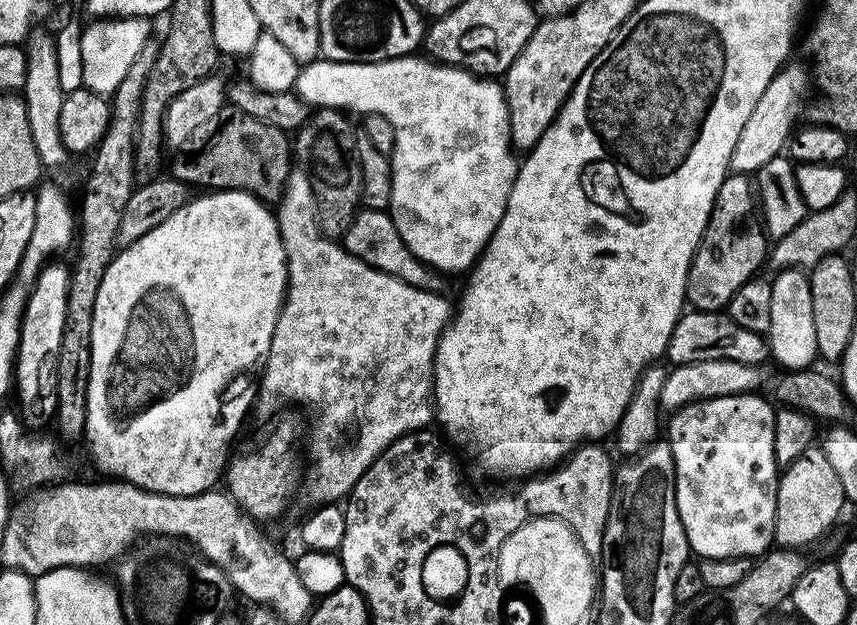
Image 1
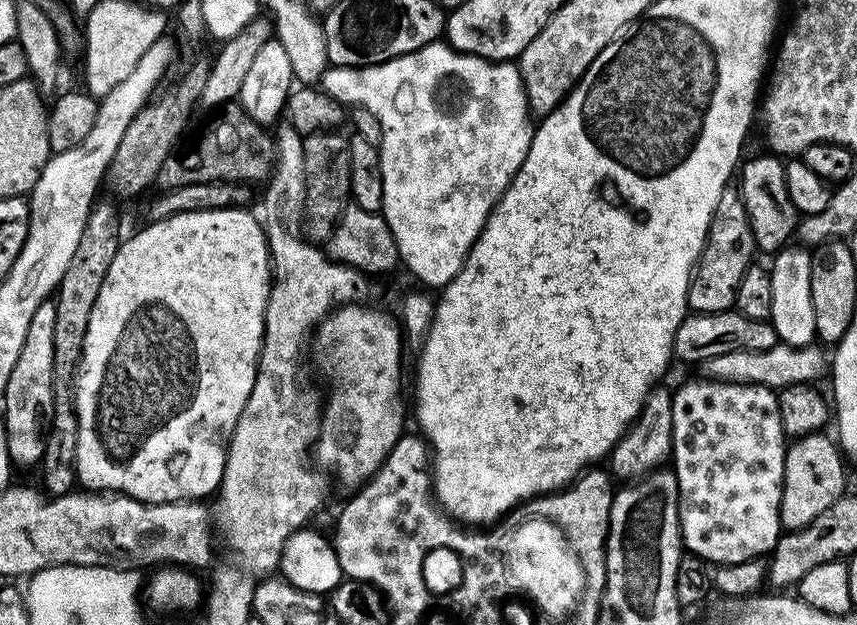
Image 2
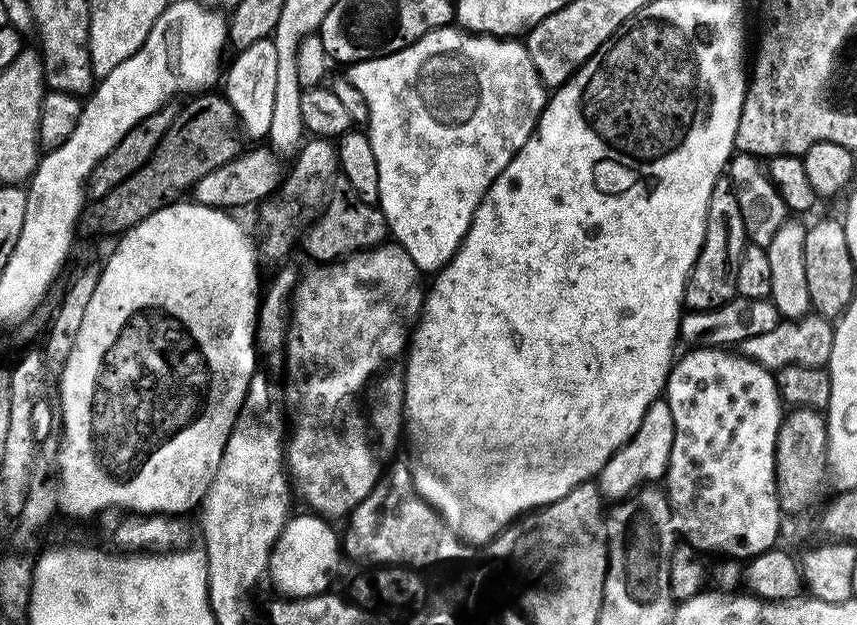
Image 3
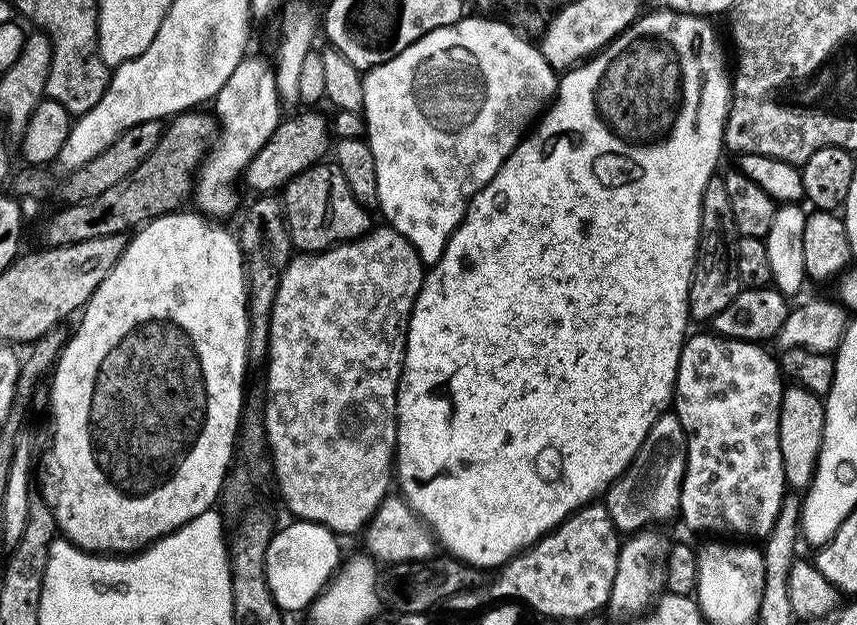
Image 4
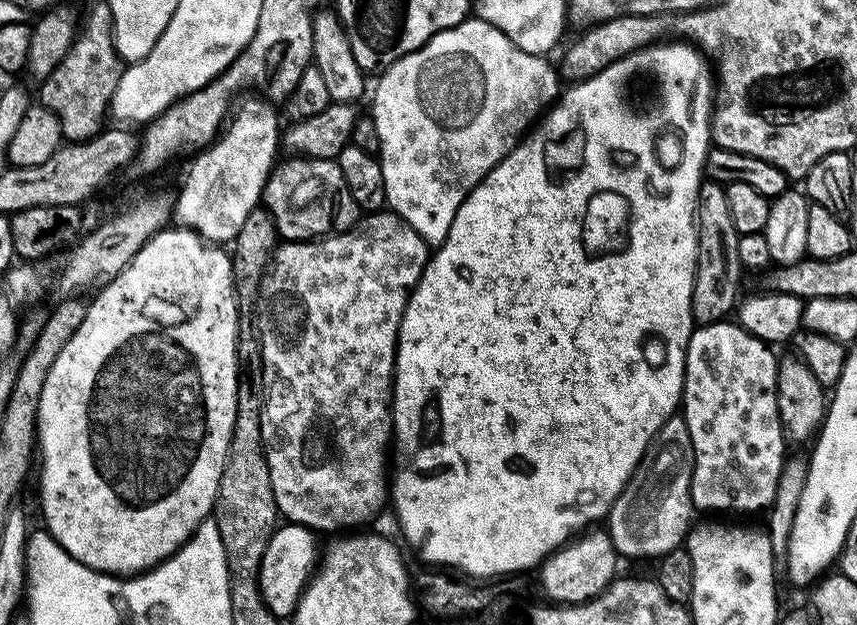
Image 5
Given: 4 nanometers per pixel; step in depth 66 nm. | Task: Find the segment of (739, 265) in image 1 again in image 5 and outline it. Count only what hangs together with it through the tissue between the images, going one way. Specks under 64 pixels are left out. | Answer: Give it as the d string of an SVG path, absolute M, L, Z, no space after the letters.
M705 179L696 199L696 277L692 287L692 318L697 325L715 324L737 307L742 273L740 237L740 233L734 230L734 221L730 219L725 185Z

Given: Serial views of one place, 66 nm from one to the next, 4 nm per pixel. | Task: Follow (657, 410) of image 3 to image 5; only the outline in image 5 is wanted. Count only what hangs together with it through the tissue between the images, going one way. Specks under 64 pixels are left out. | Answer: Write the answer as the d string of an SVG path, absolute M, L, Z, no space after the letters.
M683 415L671 416L650 442L639 466L634 469L632 477L608 511L606 531L621 557L661 558L685 543L694 517L690 498L693 466L690 430Z

